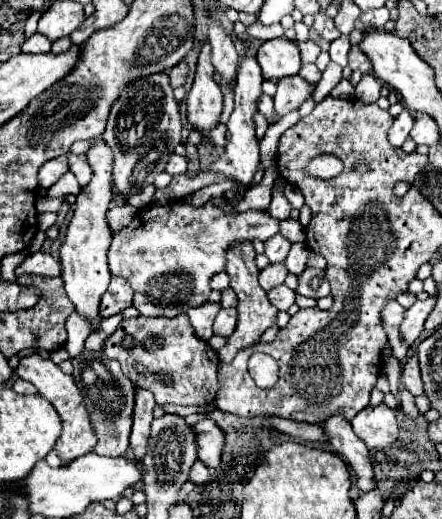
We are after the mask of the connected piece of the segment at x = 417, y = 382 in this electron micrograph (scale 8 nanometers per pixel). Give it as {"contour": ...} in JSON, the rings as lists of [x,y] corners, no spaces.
{"contour":[[[412,355],[404,369],[402,369],[402,383],[406,385],[406,389],[412,393],[412,395],[422,395],[424,393],[424,387],[422,387],[422,377],[420,377],[420,367],[418,367],[418,357]]]}

